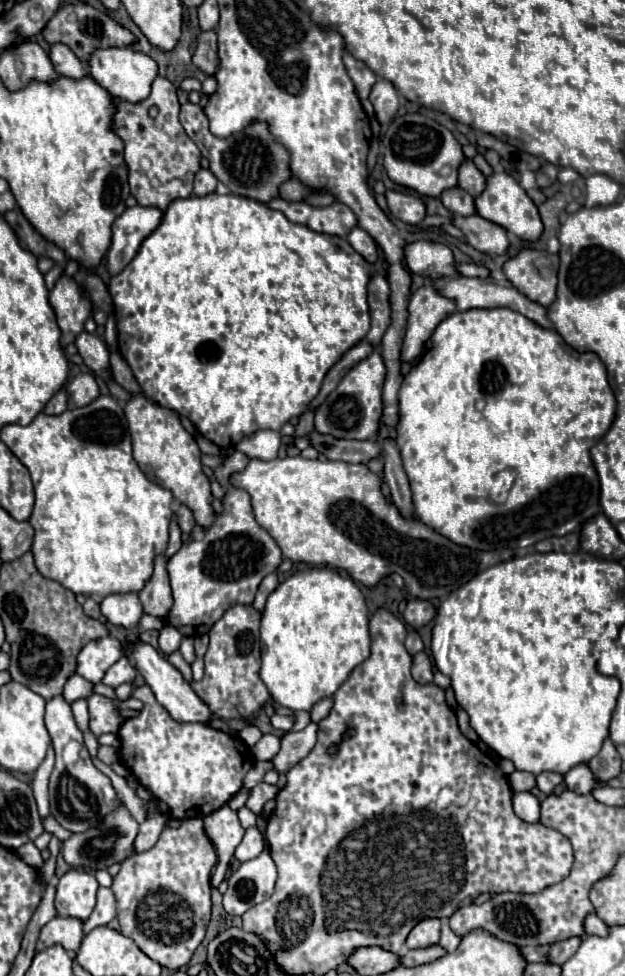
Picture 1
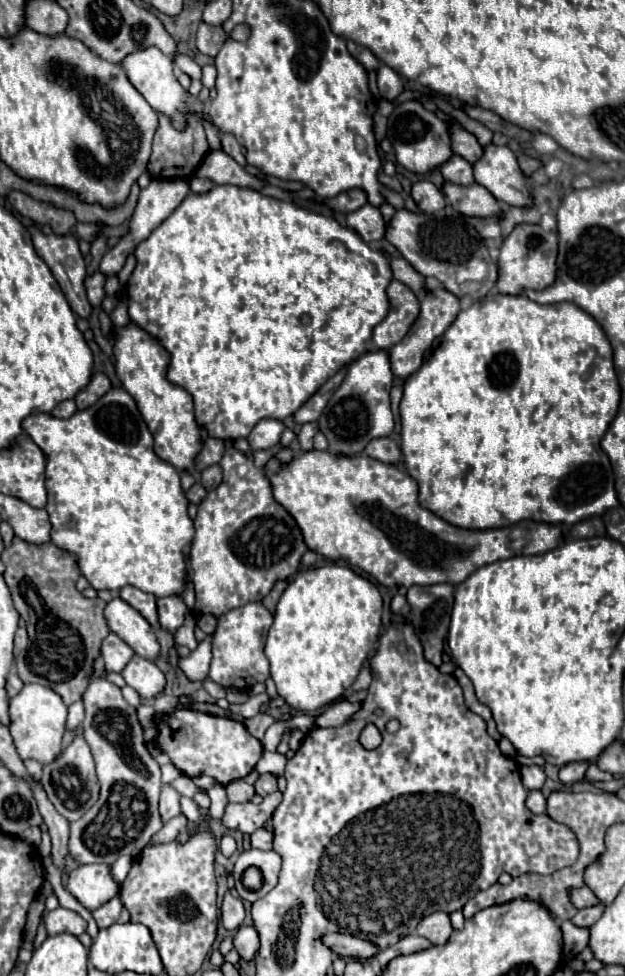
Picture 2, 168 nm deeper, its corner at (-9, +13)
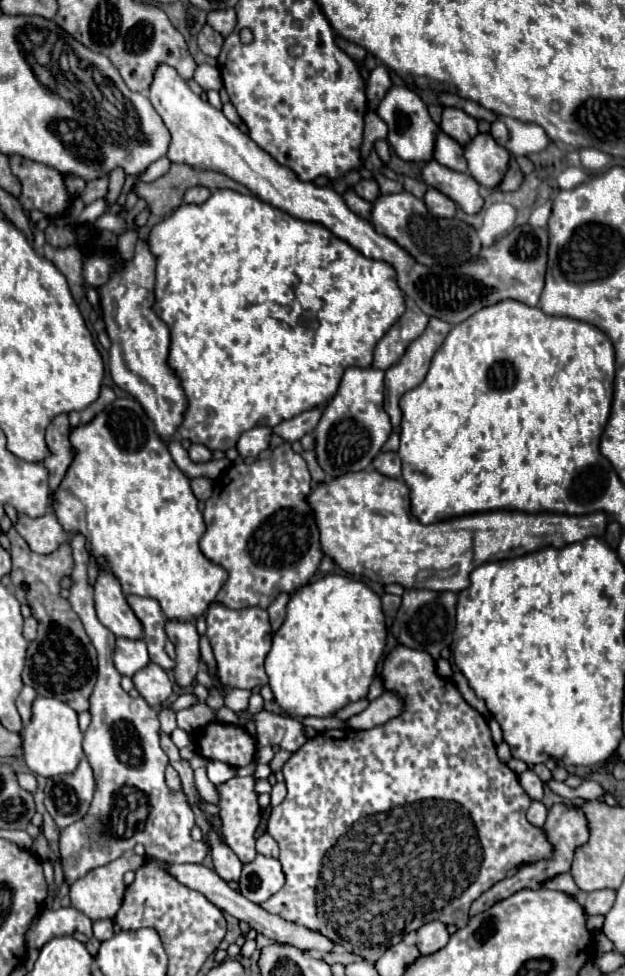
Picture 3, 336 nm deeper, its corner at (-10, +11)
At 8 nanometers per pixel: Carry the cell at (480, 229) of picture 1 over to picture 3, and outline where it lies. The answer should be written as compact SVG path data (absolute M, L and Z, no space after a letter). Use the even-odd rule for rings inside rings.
M432 159L422 169L422 177L430 187L442 191L446 197L456 201L456 205L464 213L478 213L484 207L480 185L468 173L456 173Z

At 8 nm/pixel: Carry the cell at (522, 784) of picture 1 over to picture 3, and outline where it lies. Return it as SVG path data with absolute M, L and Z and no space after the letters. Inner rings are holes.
M524 771L522 775L520 775L520 785L524 787L524 791L532 797L532 799L536 799L536 801L540 801L542 799L542 787L544 787L544 783L540 781L540 777L534 773L534 771Z

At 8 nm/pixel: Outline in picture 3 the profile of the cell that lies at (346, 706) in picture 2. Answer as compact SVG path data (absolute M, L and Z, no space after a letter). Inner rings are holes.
M384 693L378 699L370 701L370 705L362 713L350 717L346 721L346 727L350 727L350 729L372 729L372 727L382 725L388 719L396 717L400 711L402 711L400 697L394 693Z

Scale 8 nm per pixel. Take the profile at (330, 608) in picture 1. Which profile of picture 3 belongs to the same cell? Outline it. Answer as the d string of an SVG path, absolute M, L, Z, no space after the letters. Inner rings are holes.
M330 573L296 589L286 605L286 621L274 633L272 649L266 657L266 673L276 703L292 717L328 717L346 703L366 697L384 645L386 627L382 603L380 597L364 583Z

